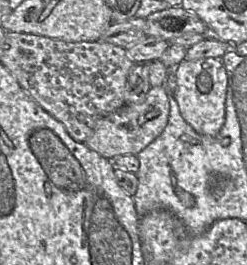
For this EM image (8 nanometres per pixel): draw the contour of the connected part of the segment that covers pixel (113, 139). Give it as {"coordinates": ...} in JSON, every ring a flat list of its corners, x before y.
{"coordinates":[[163,86,151,87,142,103,125,104,102,118,84,144,109,160,122,155,137,155,163,132,168,122,169,107]]}

